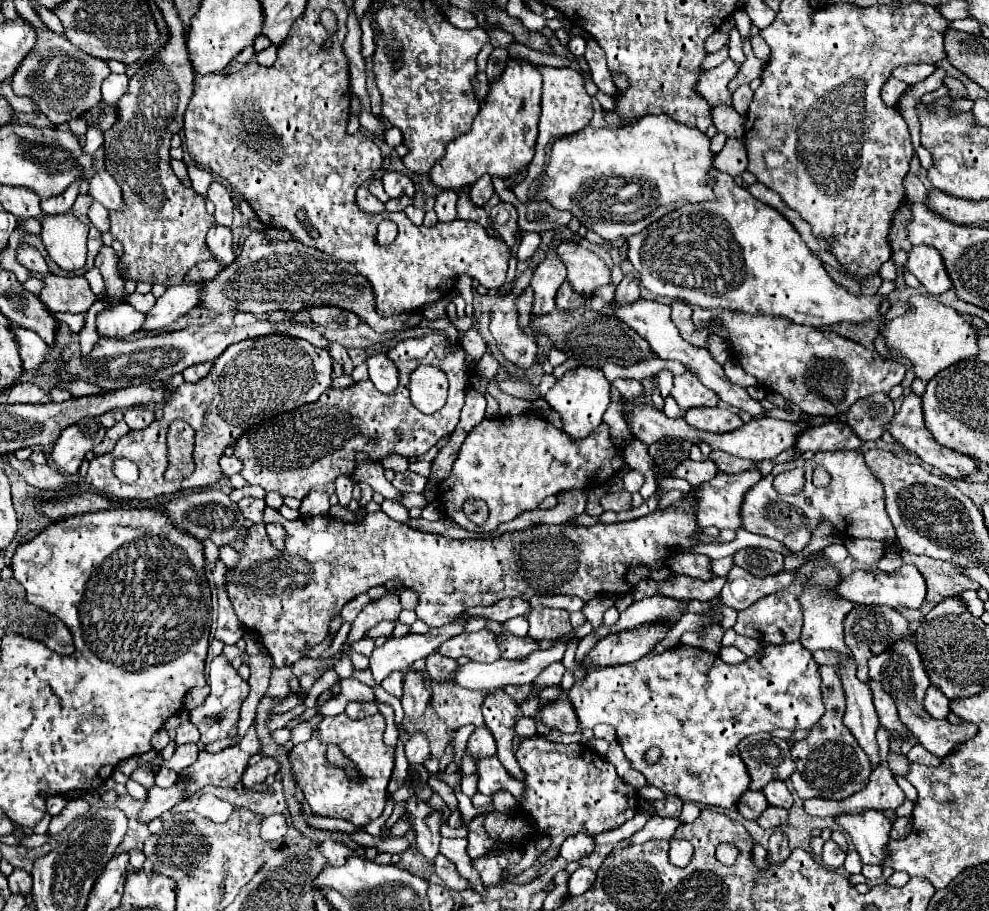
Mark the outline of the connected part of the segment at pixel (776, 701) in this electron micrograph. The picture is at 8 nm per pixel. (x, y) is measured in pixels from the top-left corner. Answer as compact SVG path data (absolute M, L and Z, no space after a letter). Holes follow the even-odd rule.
M800 641L784 643L780 647L764 645L762 655L750 657L738 665L728 665L714 653L706 653L688 645L678 645L666 649L660 655L646 655L638 659L638 663L606 669L602 667L602 671L588 671L584 681L576 681L570 687L568 699L574 707L580 729L593 729L599 723L612 725L616 729L616 737L622 745L626 759L636 771L646 777L648 785L654 785L664 793L676 795L686 801L714 803L716 807L724 807L730 811L736 811L740 797L748 789L762 791L770 781L786 781L796 771L796 765L790 757L790 745L784 739L772 737L770 733L774 729L808 731L824 715L818 665L814 663L812 653L804 649ZM650 747L658 747L662 753L660 761L654 765L646 763L644 759Z

